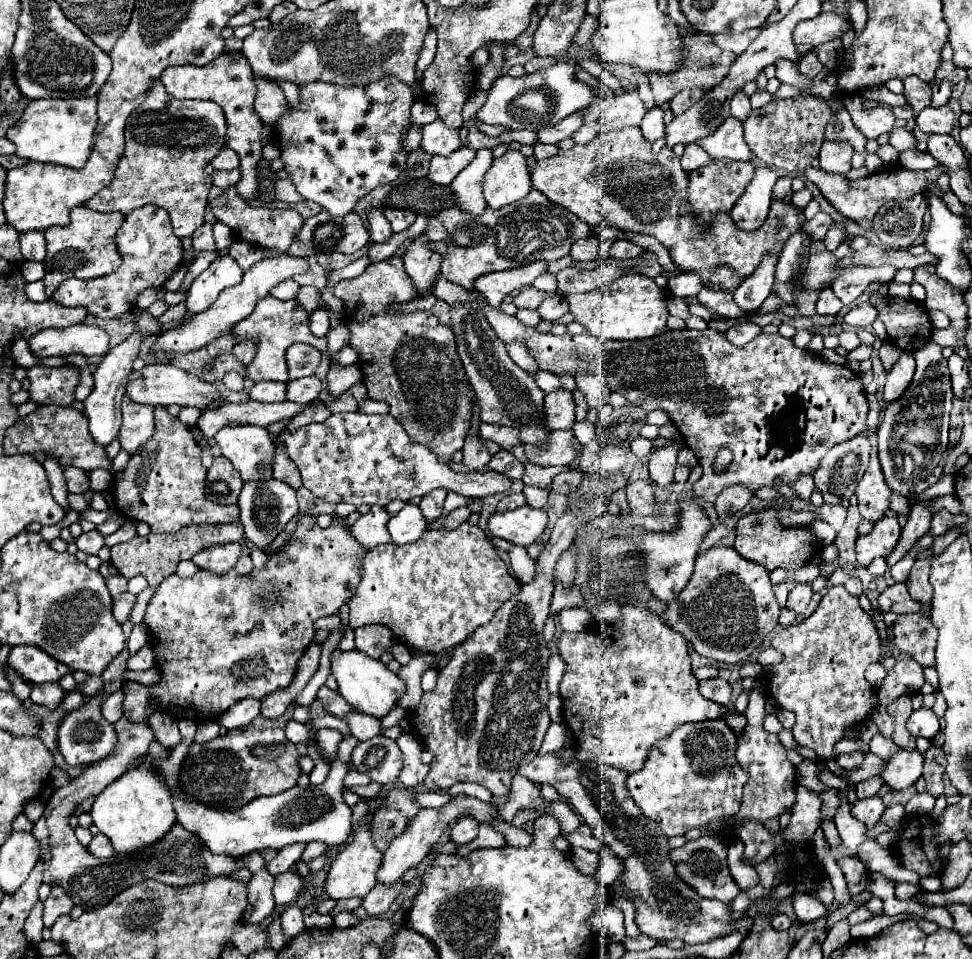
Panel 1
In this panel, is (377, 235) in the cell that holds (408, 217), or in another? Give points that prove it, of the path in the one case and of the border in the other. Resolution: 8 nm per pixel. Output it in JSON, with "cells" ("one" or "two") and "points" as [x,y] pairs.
{"cells":"two","points":[[383,208],[384,215],[388,218],[388,221],[391,223],[393,233]]}

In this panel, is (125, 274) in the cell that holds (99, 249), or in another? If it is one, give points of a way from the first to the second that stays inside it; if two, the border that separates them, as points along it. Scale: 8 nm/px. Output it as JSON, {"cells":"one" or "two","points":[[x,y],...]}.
{"cells":"two","points":[[90,279],[100,278],[104,275],[112,274],[122,264],[122,254],[118,251],[115,240],[115,236],[118,232],[118,229]]}

